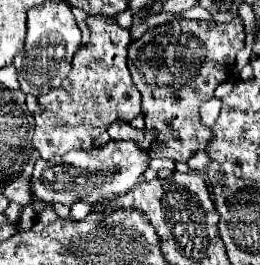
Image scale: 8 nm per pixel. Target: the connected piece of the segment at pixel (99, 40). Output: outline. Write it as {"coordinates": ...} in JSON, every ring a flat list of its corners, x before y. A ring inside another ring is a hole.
{"coordinates":[[95,16,87,18,89,30,91,30,91,44,83,46,77,56,73,58,73,68,69,76,63,80,63,84,49,94,39,96,41,112,35,112,35,134,33,134,33,146,39,150,41,158,61,156,69,150,91,150,91,138,105,132,113,122,131,122,141,114,141,94,131,84,131,76,127,70,127,48,131,44,129,30,123,30,119,24,105,24,105,20,97,20]]}

